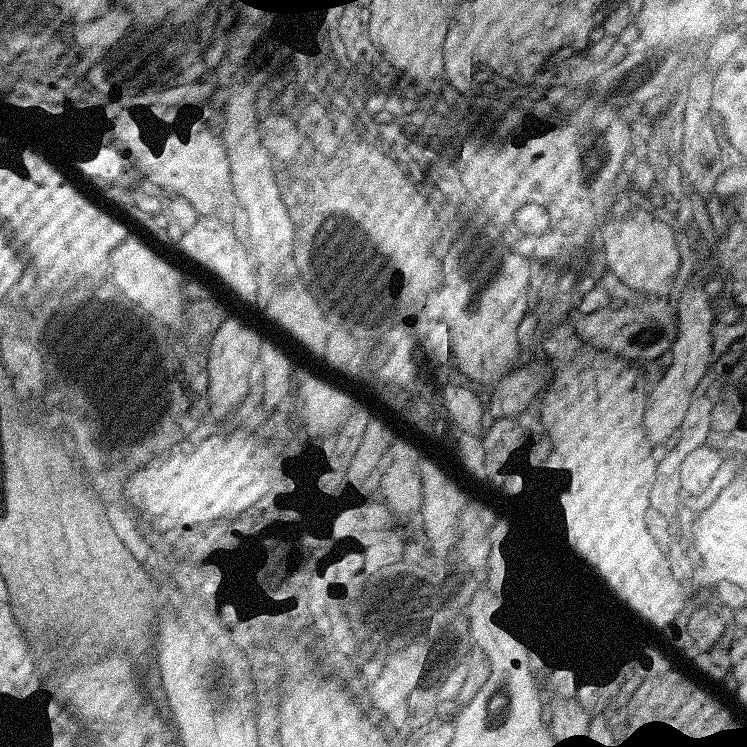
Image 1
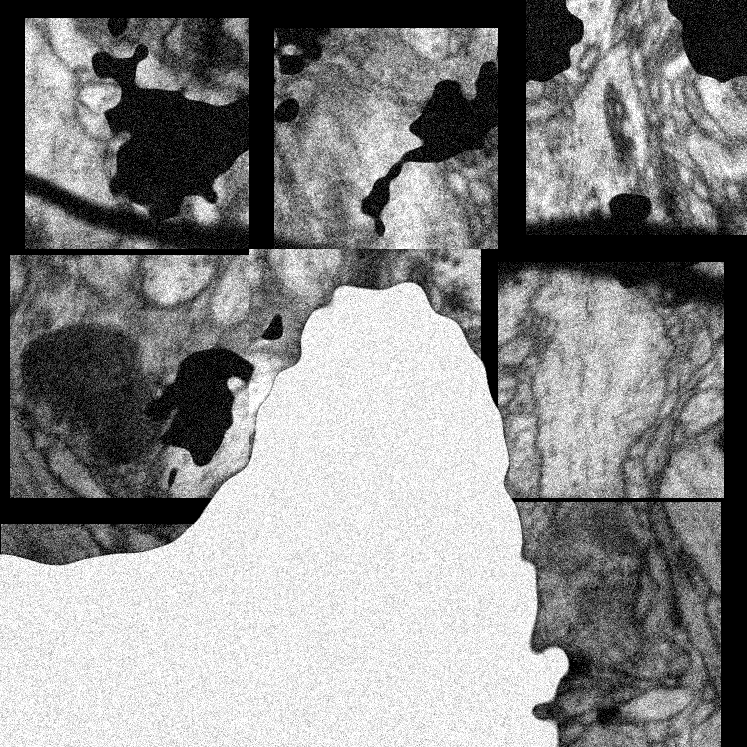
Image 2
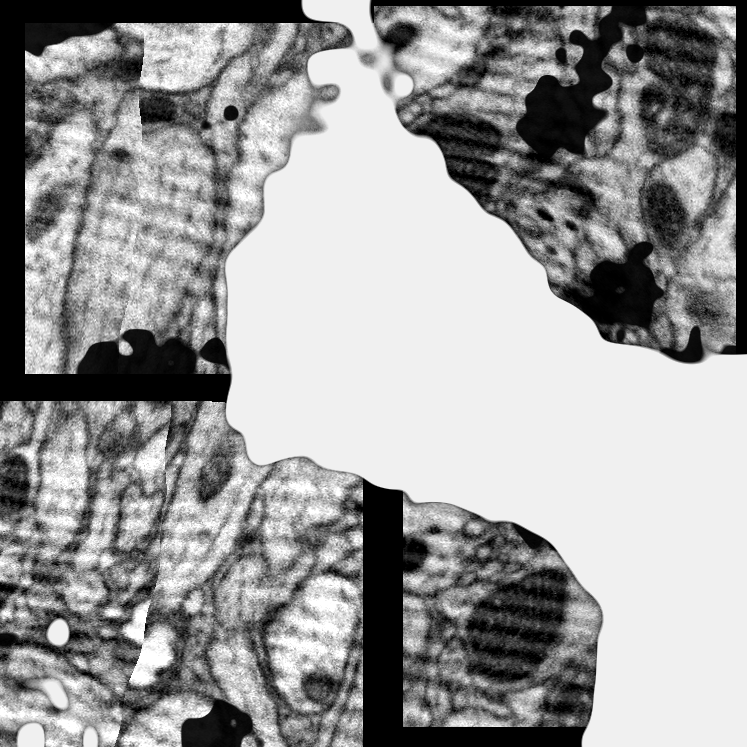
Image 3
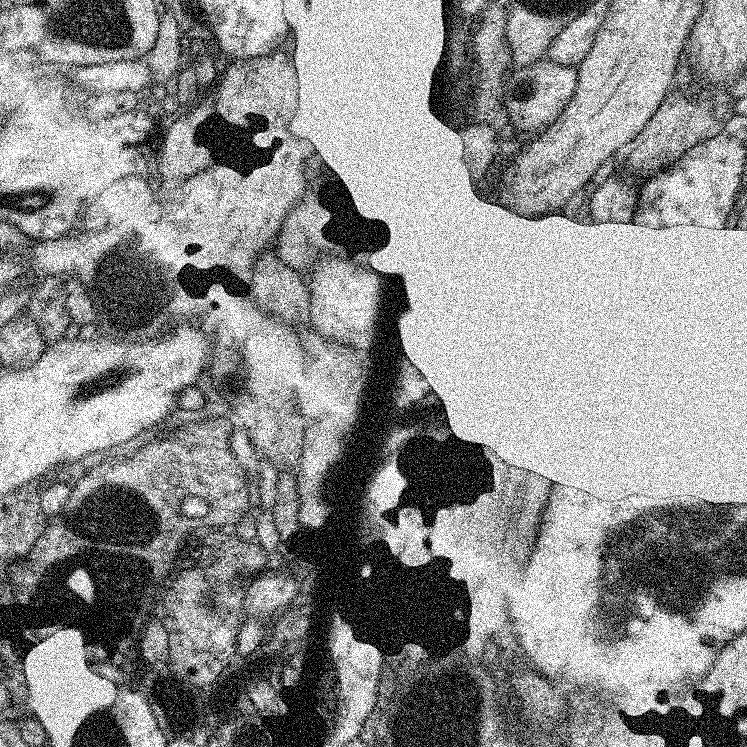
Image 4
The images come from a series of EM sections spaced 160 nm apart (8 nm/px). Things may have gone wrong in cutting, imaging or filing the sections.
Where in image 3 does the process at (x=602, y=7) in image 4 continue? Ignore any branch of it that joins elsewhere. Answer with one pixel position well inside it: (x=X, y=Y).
(x=154, y=459)

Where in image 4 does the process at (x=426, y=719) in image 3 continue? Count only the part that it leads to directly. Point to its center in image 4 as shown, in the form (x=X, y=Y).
(x=18, y=341)

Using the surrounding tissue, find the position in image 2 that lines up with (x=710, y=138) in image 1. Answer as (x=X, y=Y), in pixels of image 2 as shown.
(x=717, y=147)

